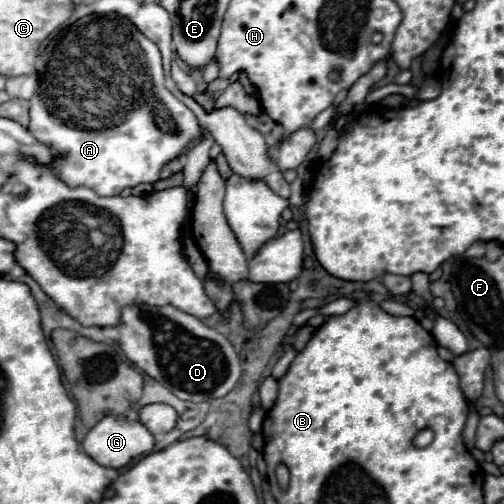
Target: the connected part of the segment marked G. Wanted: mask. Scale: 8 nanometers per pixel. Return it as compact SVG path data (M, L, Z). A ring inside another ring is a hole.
M104 416L84 438L82 442L84 452L94 458L102 466L110 468L122 468L126 466L132 458L144 456L152 452L154 448L154 436L138 422L138 420L128 420L126 416Z

